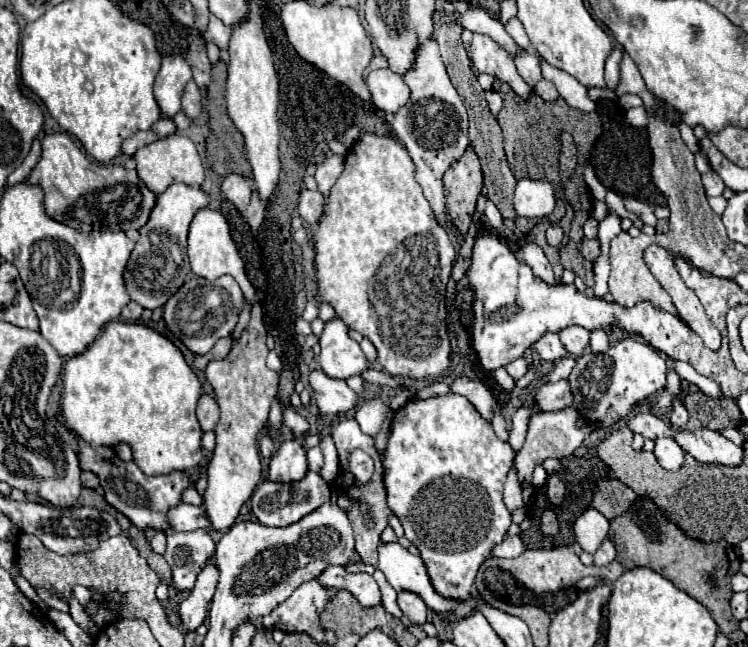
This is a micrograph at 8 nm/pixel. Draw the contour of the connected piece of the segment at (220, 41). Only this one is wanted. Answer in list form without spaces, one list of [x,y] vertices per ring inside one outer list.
[[[214,14],[210,16],[210,24],[208,24],[208,32],[206,32],[206,40],[214,42],[218,48],[228,48],[228,40],[230,40],[232,28],[226,26],[222,20],[218,20]]]

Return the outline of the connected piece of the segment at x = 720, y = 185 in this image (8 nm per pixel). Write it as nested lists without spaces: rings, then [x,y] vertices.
[[[708,170],[708,172],[702,174],[702,184],[706,188],[706,196],[720,196],[726,188],[722,178],[714,170]]]

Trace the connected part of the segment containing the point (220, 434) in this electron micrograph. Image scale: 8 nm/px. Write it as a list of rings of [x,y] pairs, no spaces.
[[[260,302],[252,308],[252,318],[242,336],[234,342],[230,354],[224,360],[212,360],[206,366],[206,380],[214,388],[216,402],[222,410],[220,422],[216,424],[216,448],[208,464],[208,488],[204,492],[206,514],[214,530],[228,530],[242,504],[252,496],[252,490],[260,484],[260,450],[258,434],[262,434],[268,422],[270,402],[278,390],[278,374],[266,366],[268,346],[266,328],[262,322]]]

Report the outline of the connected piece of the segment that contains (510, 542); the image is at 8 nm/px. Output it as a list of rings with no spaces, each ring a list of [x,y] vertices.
[[[504,536],[504,540],[500,544],[496,544],[492,548],[492,556],[494,558],[516,558],[524,552],[524,546],[522,546],[522,540],[520,536]]]

